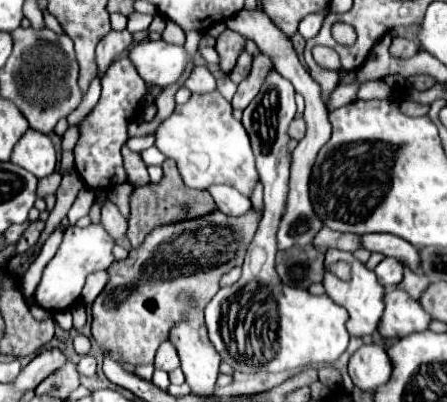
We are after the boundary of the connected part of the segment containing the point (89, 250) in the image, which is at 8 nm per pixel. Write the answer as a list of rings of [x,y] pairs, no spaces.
[[[102,223],[90,225],[86,229],[80,229],[76,225],[68,227],[64,231],[64,239],[62,239],[56,255],[52,257],[52,261],[46,265],[46,269],[42,273],[42,281],[34,295],[36,303],[50,313],[60,313],[60,311],[74,307],[80,301],[86,275],[100,271],[100,269],[108,269],[110,263],[114,261],[114,255],[112,255],[114,245],[116,245],[116,241],[108,235],[108,231],[102,227]]]

